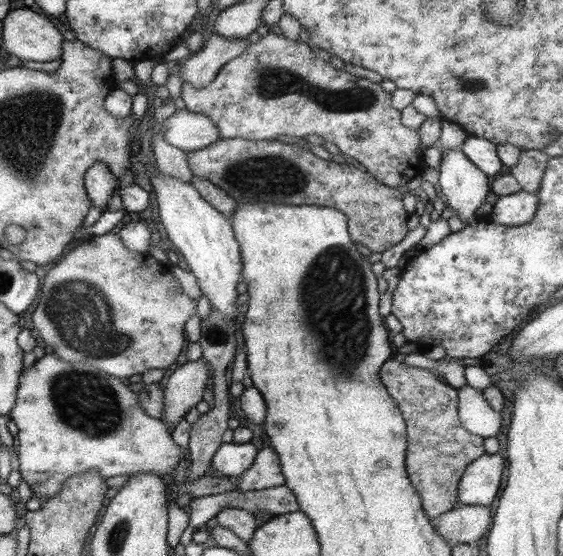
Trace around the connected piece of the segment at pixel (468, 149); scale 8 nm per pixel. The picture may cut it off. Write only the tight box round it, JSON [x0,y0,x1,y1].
[461,135,503,176]

